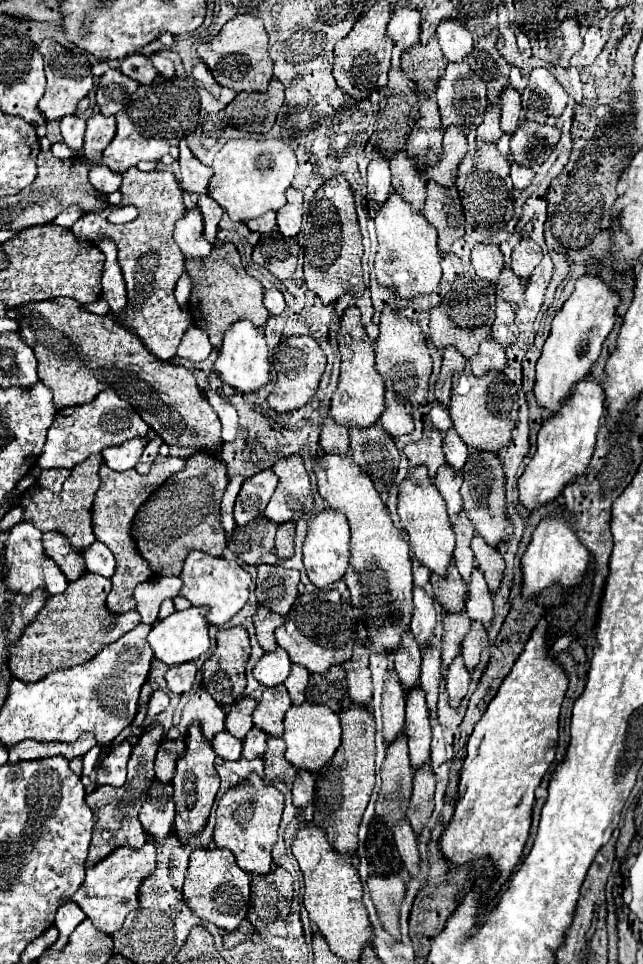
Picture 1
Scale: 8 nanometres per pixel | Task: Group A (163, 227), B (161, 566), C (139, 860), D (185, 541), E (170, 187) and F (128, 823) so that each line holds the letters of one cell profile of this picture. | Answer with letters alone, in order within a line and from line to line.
A E
B D
C
F

